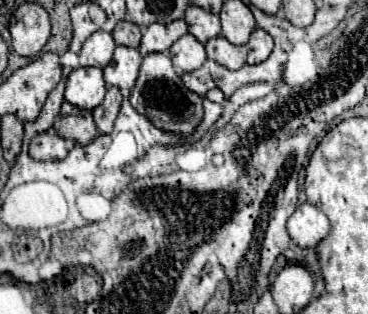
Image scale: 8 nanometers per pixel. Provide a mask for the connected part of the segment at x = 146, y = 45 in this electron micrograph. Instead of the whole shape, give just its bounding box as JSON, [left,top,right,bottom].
[139,19,187,55]

